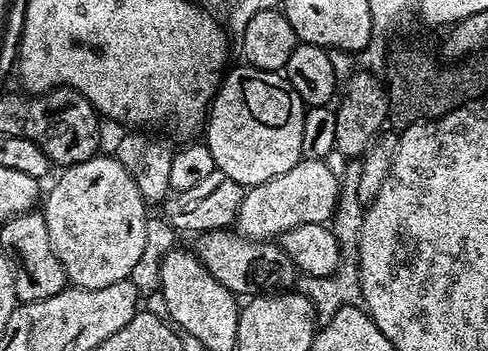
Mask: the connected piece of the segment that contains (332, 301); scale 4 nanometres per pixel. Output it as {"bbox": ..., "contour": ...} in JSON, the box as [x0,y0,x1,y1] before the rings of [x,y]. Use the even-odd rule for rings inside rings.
{"bbox":[295,161,366,317],"contour":[[[349,161],[344,165],[346,166],[345,172],[342,170],[339,175],[337,210],[333,212],[331,220],[331,226],[339,243],[343,262],[333,274],[327,277],[311,277],[302,274],[295,283],[296,290],[311,300],[318,316],[321,317],[334,315],[339,313],[339,309],[361,303],[361,278],[359,277],[359,265],[357,264],[357,242],[359,241],[359,233],[363,229],[366,204],[359,201],[360,162]]]}

